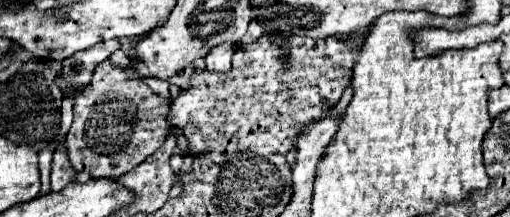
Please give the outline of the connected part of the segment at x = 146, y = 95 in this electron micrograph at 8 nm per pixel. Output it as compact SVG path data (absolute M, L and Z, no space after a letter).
M108 60L98 70L110 70L110 80L96 80L94 88L76 98L74 122L66 136L68 158L74 170L88 172L92 178L120 178L154 154L170 134L178 136L180 128L168 122L172 104L168 98L152 92L142 80L122 78L122 70L112 70Z

